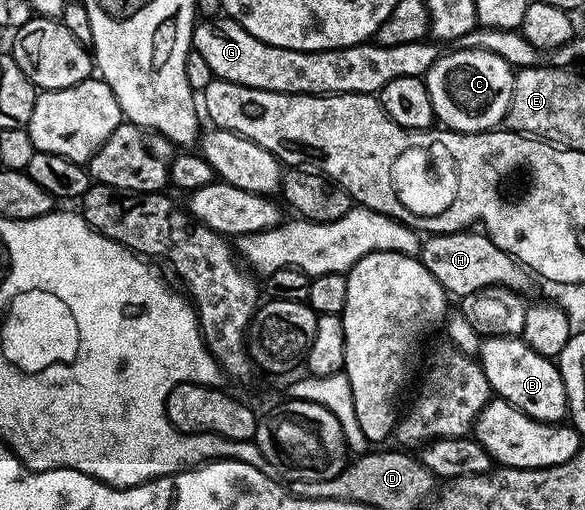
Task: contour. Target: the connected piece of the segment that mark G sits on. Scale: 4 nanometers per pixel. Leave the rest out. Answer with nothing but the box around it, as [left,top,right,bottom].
[192,17,442,95]

